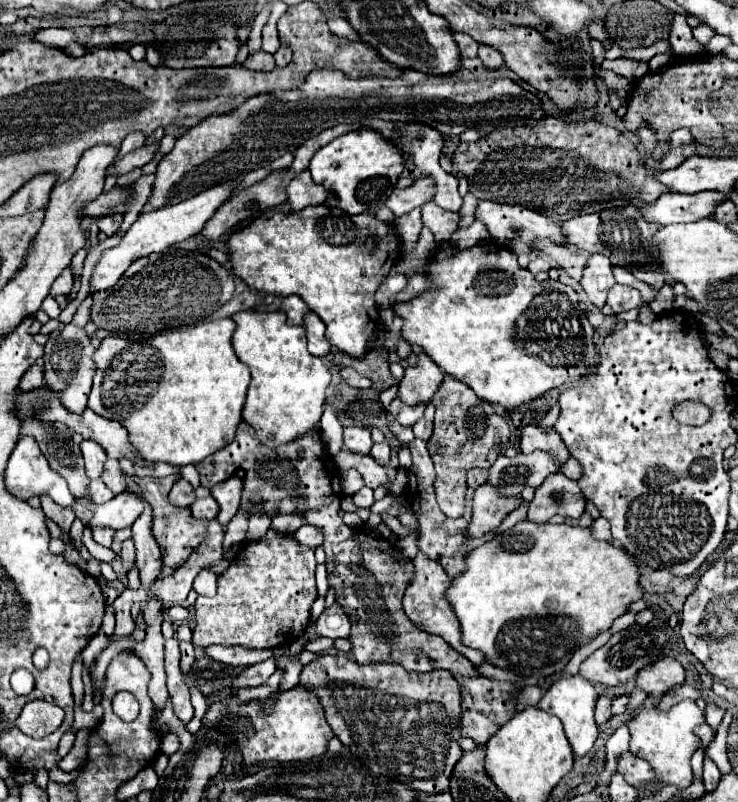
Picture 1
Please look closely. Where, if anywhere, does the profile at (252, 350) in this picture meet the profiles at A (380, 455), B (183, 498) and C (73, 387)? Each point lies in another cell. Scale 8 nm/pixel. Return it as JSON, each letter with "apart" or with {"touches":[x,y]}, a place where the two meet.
{"A":"apart","B":"apart","C":"apart"}

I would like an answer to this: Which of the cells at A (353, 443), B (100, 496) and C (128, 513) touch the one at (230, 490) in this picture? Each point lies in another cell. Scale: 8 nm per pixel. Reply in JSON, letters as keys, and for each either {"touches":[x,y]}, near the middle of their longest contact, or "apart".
{"A":"apart","B":"apart","C":"apart"}

